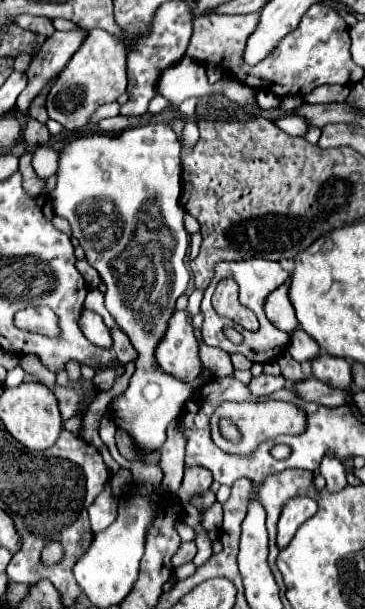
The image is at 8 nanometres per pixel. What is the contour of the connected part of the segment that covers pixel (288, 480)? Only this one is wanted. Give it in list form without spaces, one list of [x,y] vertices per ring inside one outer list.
[[[282,471],[280,475],[272,475],[268,483],[260,489],[260,503],[264,503],[268,519],[268,537],[270,537],[270,549],[274,549],[274,555],[278,553],[276,547],[276,523],[282,513],[282,507],[288,499],[294,497],[312,497],[318,499],[320,491],[314,487],[314,473],[310,471]]]

